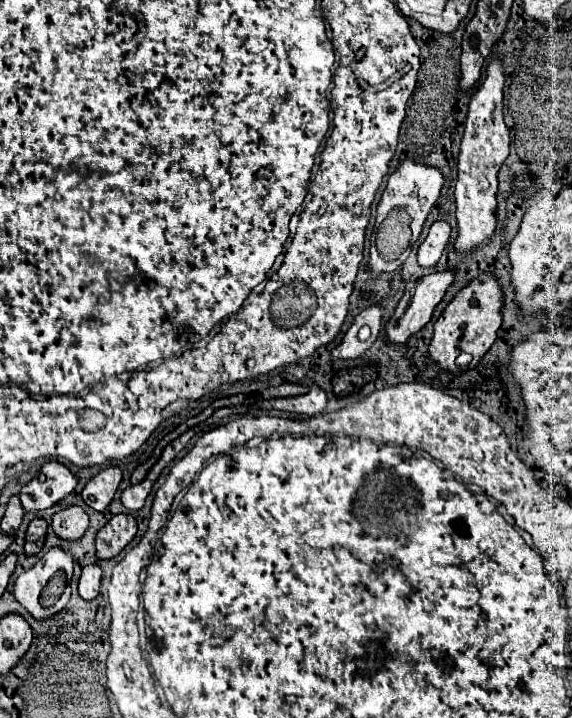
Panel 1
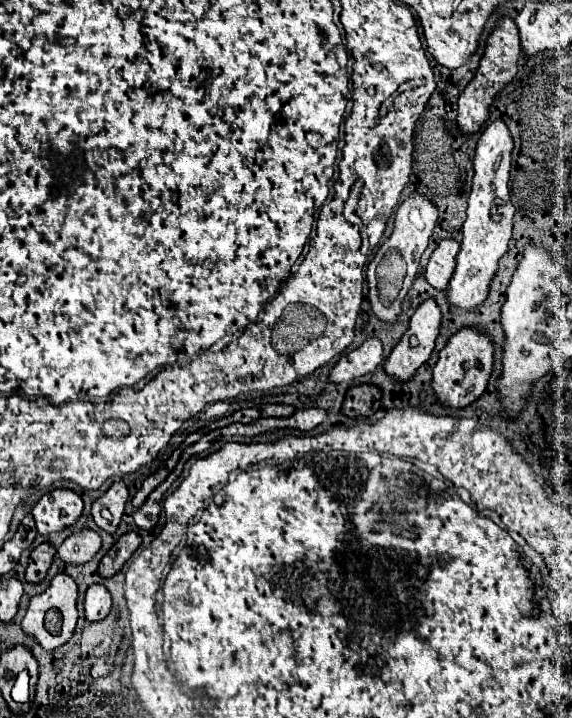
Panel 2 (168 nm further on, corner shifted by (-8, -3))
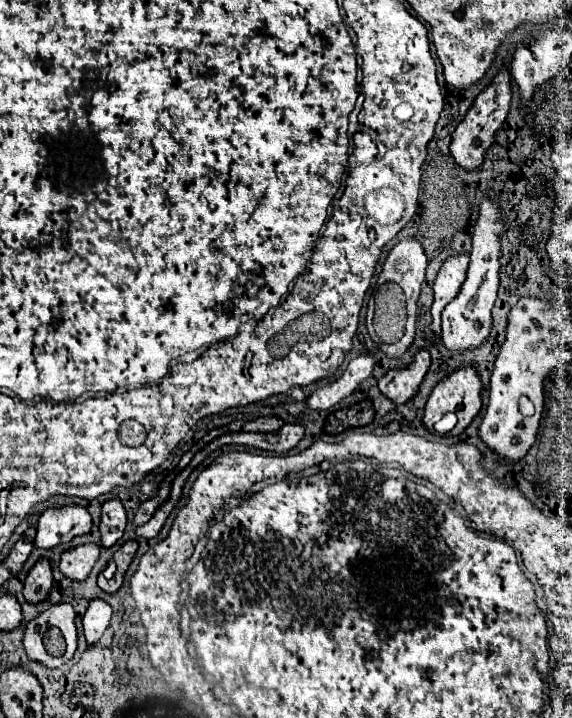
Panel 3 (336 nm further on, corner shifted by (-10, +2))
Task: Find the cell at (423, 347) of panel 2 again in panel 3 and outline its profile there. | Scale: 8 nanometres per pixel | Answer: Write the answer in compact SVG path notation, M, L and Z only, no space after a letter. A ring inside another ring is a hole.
M422 347L414 355L412 363L408 363L408 367L388 369L388 373L380 377L378 387L394 403L406 403L418 391L418 385L422 383L428 367L430 367L430 351Z

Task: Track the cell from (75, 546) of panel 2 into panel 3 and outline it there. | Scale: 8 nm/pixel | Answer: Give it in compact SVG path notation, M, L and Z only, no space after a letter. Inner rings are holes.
M84 543L74 549L68 549L62 553L60 571L70 579L82 581L92 571L96 559L100 557L100 551L102 551L100 543Z

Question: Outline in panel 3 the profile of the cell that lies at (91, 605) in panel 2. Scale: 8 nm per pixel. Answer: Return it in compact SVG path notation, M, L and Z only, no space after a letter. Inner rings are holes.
M104 599L90 601L90 605L84 613L84 621L82 621L88 645L96 643L104 635L108 623L110 623L110 617L112 617L112 607Z

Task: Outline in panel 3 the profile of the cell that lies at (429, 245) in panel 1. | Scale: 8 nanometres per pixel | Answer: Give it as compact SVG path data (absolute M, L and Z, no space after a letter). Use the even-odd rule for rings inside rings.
M460 253L448 257L436 275L434 303L432 303L432 329L436 335L440 335L440 313L456 297L456 291L460 291L466 269L468 269L468 255Z

